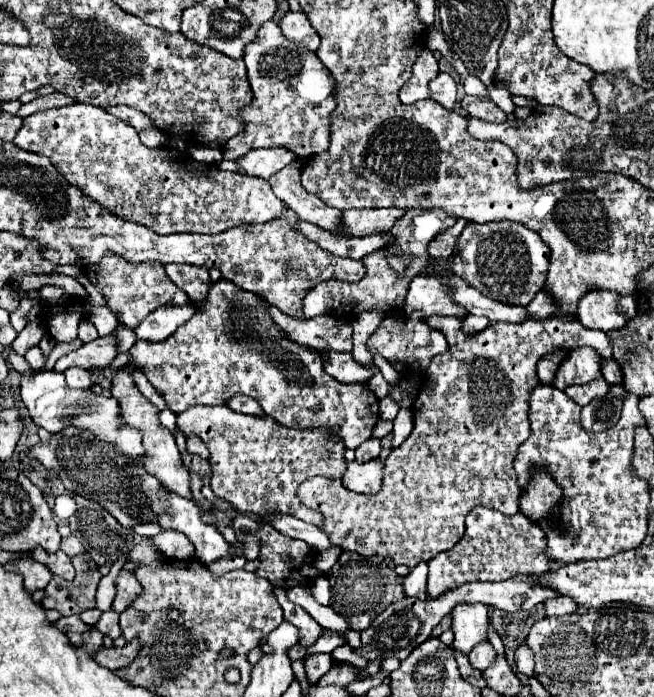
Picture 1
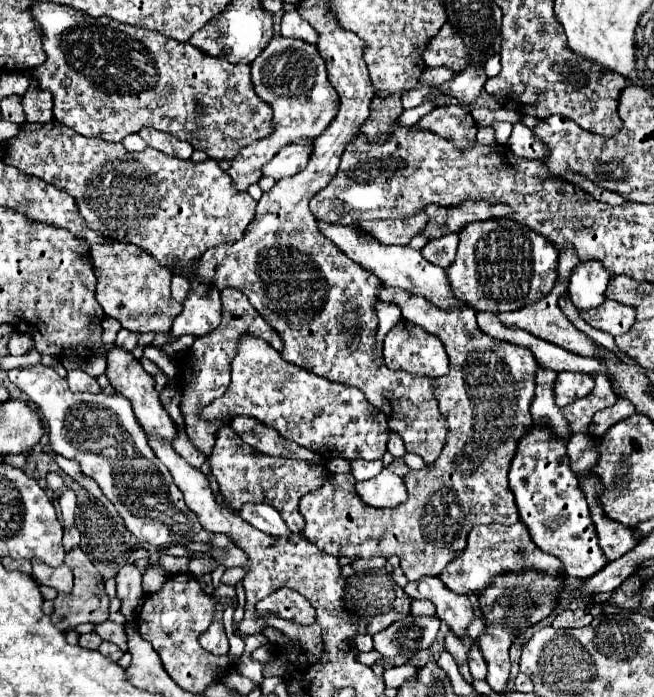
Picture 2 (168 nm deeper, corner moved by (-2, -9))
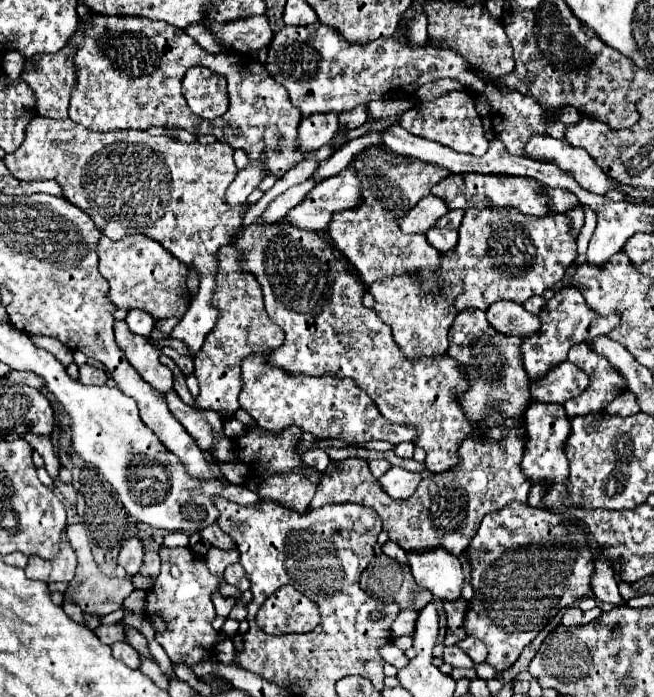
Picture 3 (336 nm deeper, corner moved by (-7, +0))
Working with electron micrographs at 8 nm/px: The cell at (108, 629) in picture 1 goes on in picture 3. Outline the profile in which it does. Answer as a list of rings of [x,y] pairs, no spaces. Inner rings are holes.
[[[118,641],[118,643],[112,645],[112,655],[114,655],[116,659],[124,661],[124,663],[126,663],[128,667],[132,667],[132,669],[138,669],[138,665],[140,665],[138,653],[136,653],[128,643],[124,643],[124,641]]]

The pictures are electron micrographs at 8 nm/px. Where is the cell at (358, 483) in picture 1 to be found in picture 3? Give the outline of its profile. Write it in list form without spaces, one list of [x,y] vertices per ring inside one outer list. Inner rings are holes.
[[[390,467],[380,479],[380,487],[392,497],[392,499],[406,499],[416,491],[416,485],[420,483],[420,473],[410,473],[400,467]]]

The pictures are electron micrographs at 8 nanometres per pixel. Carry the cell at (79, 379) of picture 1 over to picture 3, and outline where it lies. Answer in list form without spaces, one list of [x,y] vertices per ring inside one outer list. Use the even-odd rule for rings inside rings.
[[[80,365],[80,377],[84,385],[104,385],[106,373],[102,369],[94,369],[92,365]]]

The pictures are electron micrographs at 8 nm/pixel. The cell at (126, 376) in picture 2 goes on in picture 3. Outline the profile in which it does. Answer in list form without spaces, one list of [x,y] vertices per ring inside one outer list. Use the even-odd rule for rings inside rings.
[[[124,321],[114,323],[114,335],[118,347],[126,353],[130,365],[140,373],[140,377],[160,395],[166,395],[172,385],[172,371],[160,363],[160,347],[150,345],[148,339],[134,335]]]

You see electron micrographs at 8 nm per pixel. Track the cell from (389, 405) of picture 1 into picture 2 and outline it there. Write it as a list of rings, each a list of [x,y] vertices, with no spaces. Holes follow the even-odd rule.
[[[389,432],[389,452],[393,458],[403,458],[407,452],[403,442],[399,442],[399,434],[395,434],[395,432]]]

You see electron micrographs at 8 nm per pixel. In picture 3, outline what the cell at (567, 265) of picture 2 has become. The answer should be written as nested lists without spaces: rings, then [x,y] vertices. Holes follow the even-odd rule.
[[[572,209],[570,213],[566,213],[568,219],[570,219],[570,225],[572,225],[572,233],[574,237],[578,237],[582,225],[584,225],[584,211],[582,209]]]

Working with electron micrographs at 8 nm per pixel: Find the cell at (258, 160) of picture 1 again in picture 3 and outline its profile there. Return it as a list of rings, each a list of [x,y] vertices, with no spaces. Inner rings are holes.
[[[332,115],[306,117],[298,125],[298,147],[296,149],[300,153],[316,151],[332,139],[332,133],[336,133],[336,129],[338,129],[338,117],[332,117]]]

